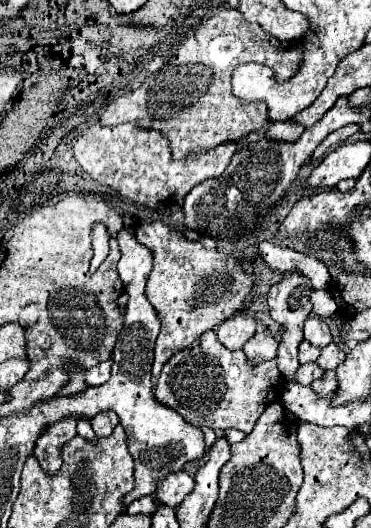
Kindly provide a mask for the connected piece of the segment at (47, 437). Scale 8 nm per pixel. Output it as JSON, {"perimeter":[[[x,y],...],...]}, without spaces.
{"perimeter":[[[64,417],[62,421],[48,425],[44,433],[40,433],[34,447],[34,457],[48,473],[56,473],[56,469],[60,467],[60,445],[76,435],[76,419],[78,417]]]}

